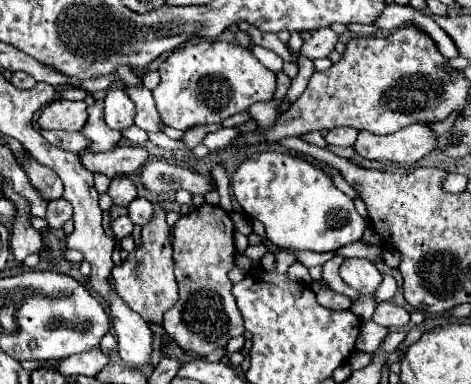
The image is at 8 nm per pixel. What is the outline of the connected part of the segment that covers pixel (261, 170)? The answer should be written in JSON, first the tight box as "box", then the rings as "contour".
{"box":[232,151,368,253],"contour":[[[266,151],[250,155],[234,171],[232,191],[246,215],[264,223],[266,237],[276,247],[318,253],[334,251],[342,245],[360,241],[368,229],[368,223],[354,209],[352,199],[336,189],[324,171],[288,153]]]}

